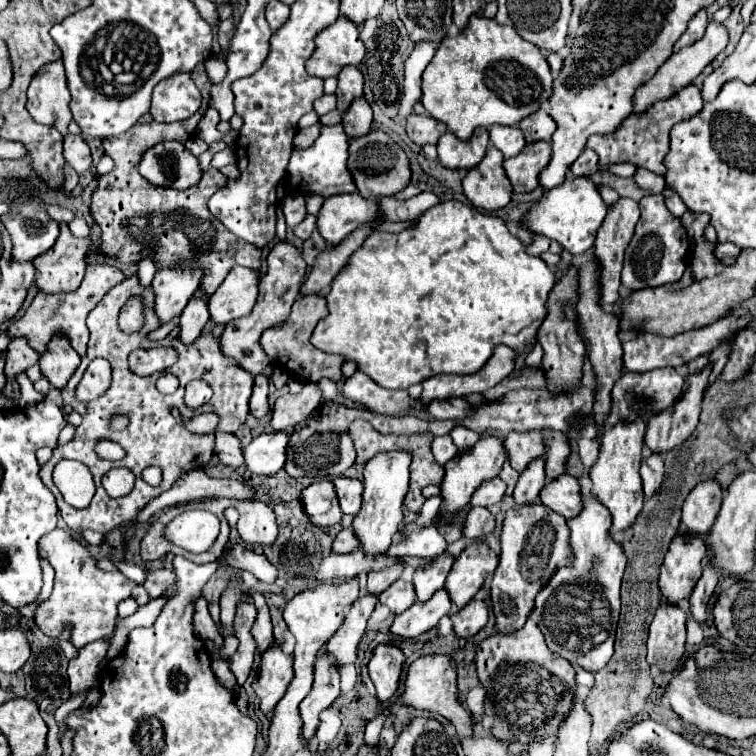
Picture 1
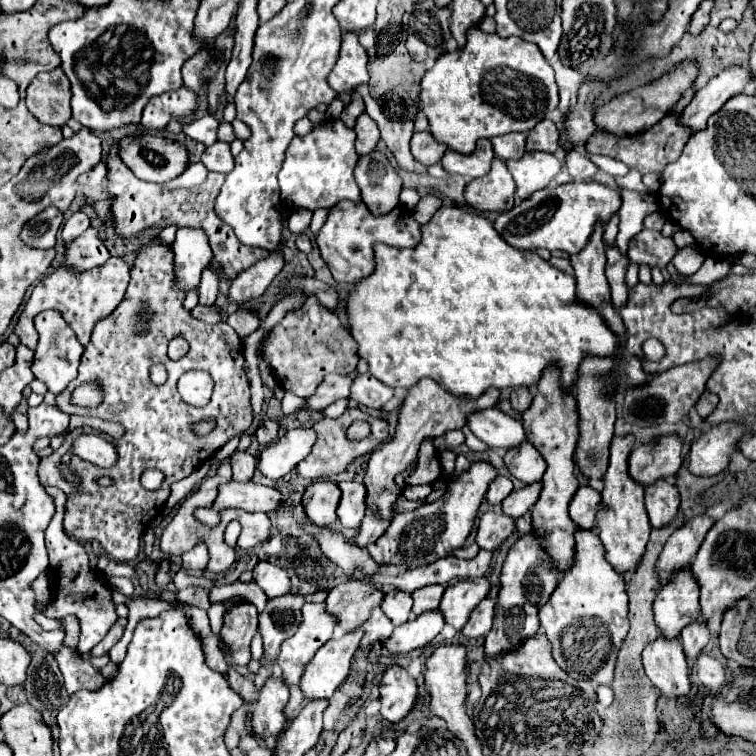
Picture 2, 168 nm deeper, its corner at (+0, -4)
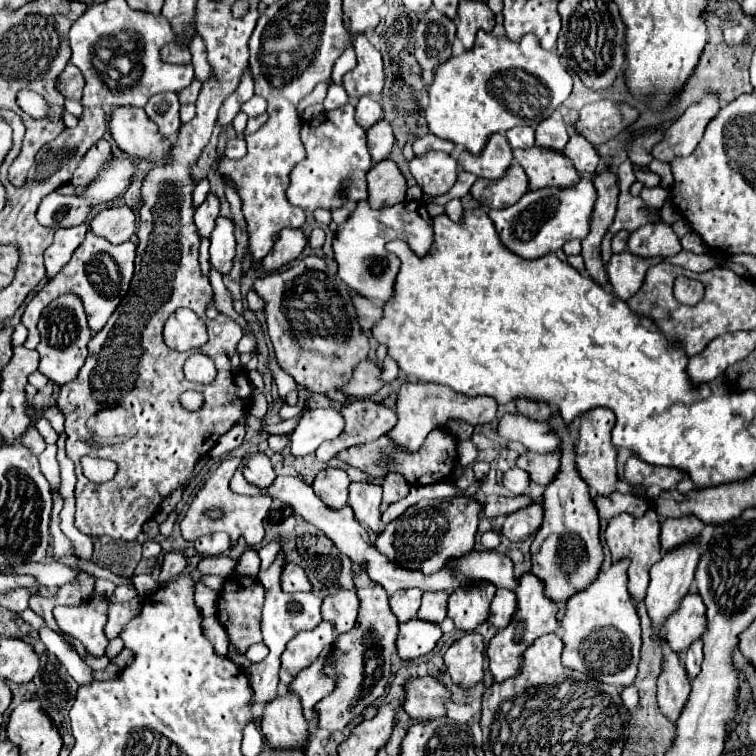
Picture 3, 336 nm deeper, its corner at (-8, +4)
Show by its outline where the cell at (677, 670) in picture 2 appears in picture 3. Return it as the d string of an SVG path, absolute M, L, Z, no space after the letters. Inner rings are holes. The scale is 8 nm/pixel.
M665 651L661 675L657 681L657 703L661 713L675 723L681 715L681 709L685 707L685 701L691 693L691 681L687 677L687 671L681 665L681 657L673 651Z

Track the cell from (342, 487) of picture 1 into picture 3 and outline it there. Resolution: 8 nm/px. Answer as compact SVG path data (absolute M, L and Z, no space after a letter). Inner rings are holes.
M373 483L349 485L349 505L353 507L357 521L375 533L381 531L381 511L379 511L381 495L383 495L383 489Z

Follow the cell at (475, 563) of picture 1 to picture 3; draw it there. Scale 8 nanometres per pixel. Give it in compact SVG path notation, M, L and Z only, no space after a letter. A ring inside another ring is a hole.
M485 583L483 589L481 589L481 585L475 585L473 589L453 591L449 597L449 617L453 619L455 627L461 631L473 631L477 625L485 623L489 617L489 605L491 605L491 599L495 597L495 591L497 591L497 587L491 583Z

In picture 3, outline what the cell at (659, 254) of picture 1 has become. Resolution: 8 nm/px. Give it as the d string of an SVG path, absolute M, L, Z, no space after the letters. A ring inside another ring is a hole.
M655 223L629 233L627 249L639 257L671 257L681 251L681 243L667 223Z

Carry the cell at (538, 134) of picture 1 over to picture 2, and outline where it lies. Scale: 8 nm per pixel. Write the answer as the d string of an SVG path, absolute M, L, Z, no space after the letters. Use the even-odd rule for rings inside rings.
M553 119L539 121L529 133L527 133L527 151L547 151L555 153L559 147L559 129Z

